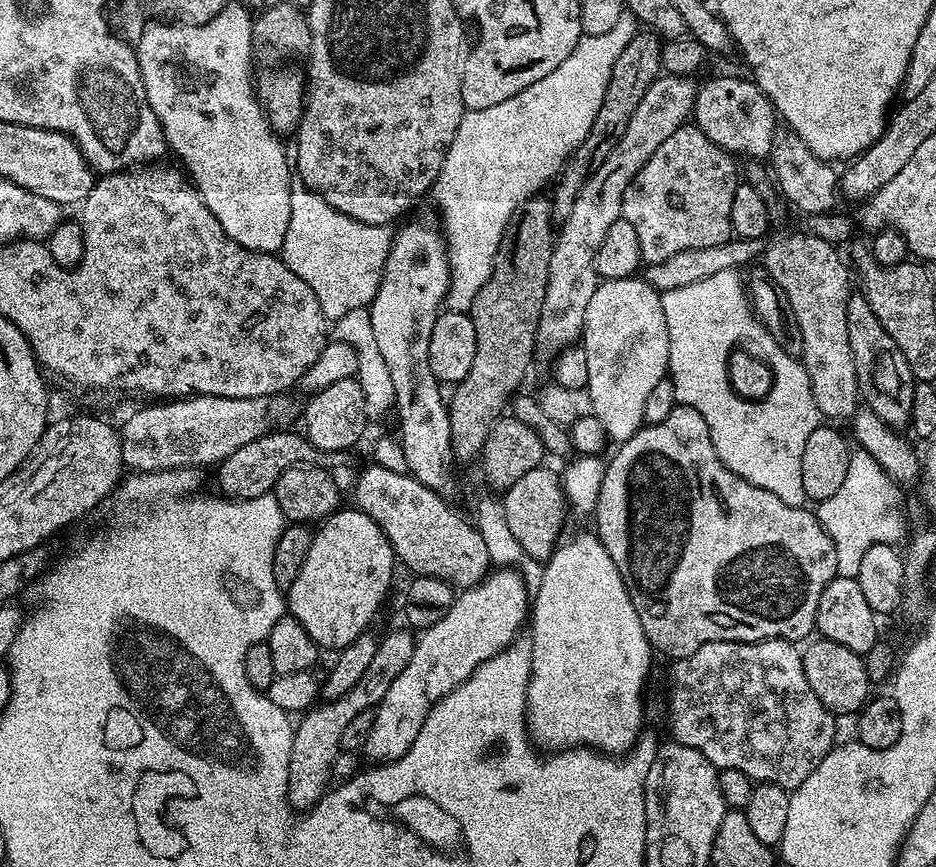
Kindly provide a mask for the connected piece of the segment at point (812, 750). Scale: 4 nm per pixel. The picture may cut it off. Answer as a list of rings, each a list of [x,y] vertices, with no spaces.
[[[719,640],[706,642],[706,646],[698,646],[694,654],[677,659],[672,668],[672,693],[668,696],[668,720],[672,723],[671,739],[677,744],[698,750],[714,767],[719,770],[742,770],[753,782],[777,784],[786,789],[797,788],[810,778],[810,774],[820,765],[822,758],[831,752],[837,743],[836,720],[837,717],[829,712],[828,707],[820,701],[818,694],[810,690],[810,682],[806,682],[806,670],[801,649],[795,643],[787,640],[755,640],[749,644],[743,640]]]

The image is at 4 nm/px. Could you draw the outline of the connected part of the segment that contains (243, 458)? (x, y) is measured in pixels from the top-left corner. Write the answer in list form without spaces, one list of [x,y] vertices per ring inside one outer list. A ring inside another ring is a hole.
[[[273,430],[262,438],[234,450],[215,469],[216,484],[219,495],[227,496],[233,500],[249,500],[259,496],[269,495],[275,489],[278,478],[286,474],[286,470],[301,466],[312,466],[337,470],[350,458],[348,452],[322,452],[308,441],[307,435],[299,431]]]

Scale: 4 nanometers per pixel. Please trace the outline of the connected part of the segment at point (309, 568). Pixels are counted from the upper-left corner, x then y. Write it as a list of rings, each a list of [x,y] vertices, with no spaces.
[[[349,506],[337,510],[319,525],[312,537],[310,554],[306,554],[306,562],[302,562],[302,570],[298,570],[298,578],[286,590],[287,611],[310,634],[310,638],[321,649],[339,650],[348,648],[364,632],[369,631],[372,619],[380,608],[380,603],[388,596],[388,587],[392,584],[392,564],[394,553],[392,543],[388,541],[384,531],[364,512]]]

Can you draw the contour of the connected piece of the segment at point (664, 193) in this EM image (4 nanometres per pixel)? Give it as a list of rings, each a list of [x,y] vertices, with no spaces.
[[[688,122],[684,127],[674,130],[654,154],[638,170],[632,184],[622,198],[621,217],[634,226],[640,243],[640,259],[645,265],[660,263],[679,251],[694,250],[698,247],[718,246],[733,239],[730,222],[730,202],[734,202],[734,190],[738,183],[736,177],[737,161],[729,153],[722,151],[695,124]]]

